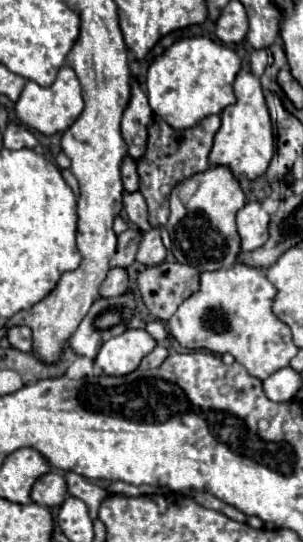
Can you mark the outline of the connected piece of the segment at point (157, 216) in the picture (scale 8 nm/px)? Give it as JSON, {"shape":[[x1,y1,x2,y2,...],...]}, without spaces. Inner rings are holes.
{"shape":[[210,115,208,119,200,121,196,127,176,131,164,119,154,117,152,123,148,125,148,149,144,157,136,163,138,165,138,175,140,175,140,193,144,195,150,211,150,223,154,227,164,225,168,221,168,195,170,191,182,183,184,179,206,171,208,165,208,153,212,149,214,135,218,133,222,125,220,115]]}

